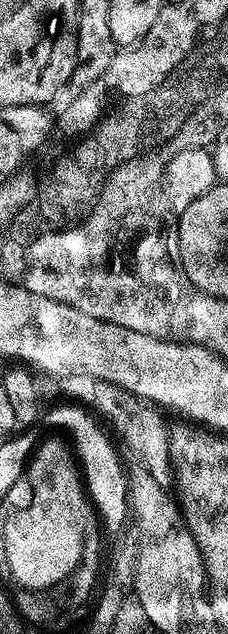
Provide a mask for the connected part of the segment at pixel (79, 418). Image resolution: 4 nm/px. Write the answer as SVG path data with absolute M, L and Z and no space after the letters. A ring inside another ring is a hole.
M59 405L49 408L42 414L42 424L53 429L59 429L70 441L74 458L78 462L83 486L86 496L94 506L96 512L103 512L109 509L107 515L109 521L105 522L102 530L109 532L122 524L122 518L126 511L126 497L128 495L128 476L123 471L119 455L109 439L108 435L95 423L96 416L88 408L81 408L75 405Z

